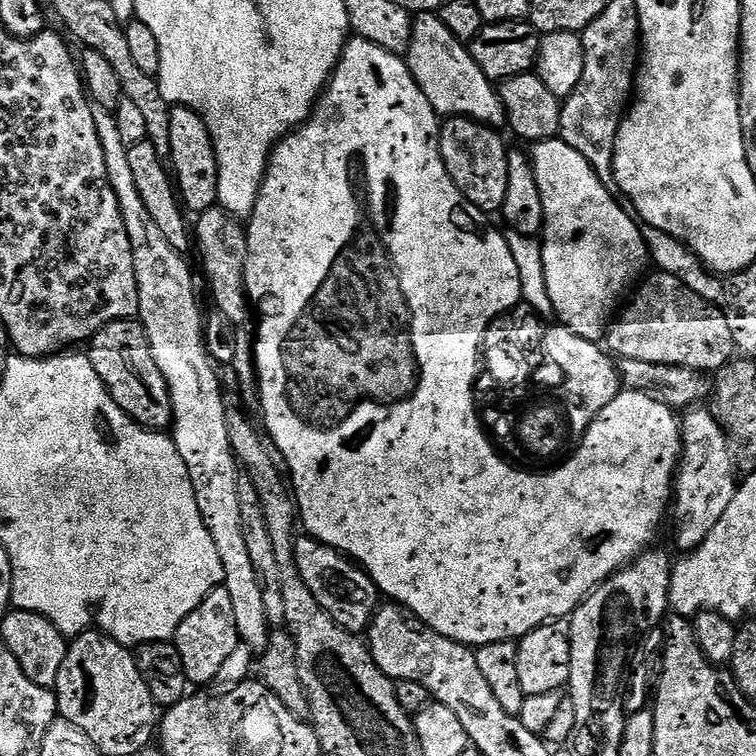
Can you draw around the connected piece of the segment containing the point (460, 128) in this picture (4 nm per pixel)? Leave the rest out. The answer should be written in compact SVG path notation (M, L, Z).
M454 116L441 123L438 137L440 157L448 171L448 180L457 184L465 198L485 214L499 213L503 209L506 186L508 185L508 153L510 148L509 145L504 145L503 138L496 132L499 131L495 127L481 124L479 120L471 120L469 116Z

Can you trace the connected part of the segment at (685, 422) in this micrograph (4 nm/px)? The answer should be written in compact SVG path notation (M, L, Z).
M697 406L685 411L680 425L682 455L674 477L674 507L670 520L676 523L676 544L684 554L695 552L702 542L706 542L706 534L718 526L738 487L736 457L732 454L728 435L715 415L706 409Z

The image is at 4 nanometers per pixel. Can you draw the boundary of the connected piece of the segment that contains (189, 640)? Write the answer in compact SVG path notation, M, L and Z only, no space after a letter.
M225 587L215 588L193 612L186 614L182 626L178 626L174 643L178 654L182 654L182 666L186 670L186 678L189 685L208 684L211 680L215 681L219 677L222 666L226 666L226 658L230 658L230 654L234 654L234 650L241 647L242 644L238 634L238 628L235 625L234 607L231 602L231 596L227 593Z

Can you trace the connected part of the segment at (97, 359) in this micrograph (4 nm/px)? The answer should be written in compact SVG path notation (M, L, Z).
M139 319L115 320L98 330L86 348L88 361L94 366L98 378L108 387L108 392L131 420L143 428L168 430L173 427L171 395L166 378L151 354L147 331Z

